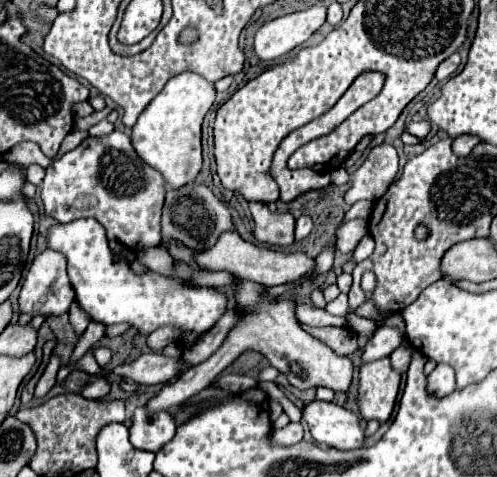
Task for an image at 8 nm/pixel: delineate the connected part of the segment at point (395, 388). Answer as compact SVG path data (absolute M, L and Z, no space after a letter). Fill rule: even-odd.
M387 358L361 366L357 406L367 422L377 420L379 424L385 424L389 420L399 392L399 382L401 376L391 368Z

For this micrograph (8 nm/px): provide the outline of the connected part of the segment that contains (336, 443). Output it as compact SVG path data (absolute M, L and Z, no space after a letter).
M311 400L301 410L315 442L337 450L353 450L363 446L365 436L357 414L325 400Z

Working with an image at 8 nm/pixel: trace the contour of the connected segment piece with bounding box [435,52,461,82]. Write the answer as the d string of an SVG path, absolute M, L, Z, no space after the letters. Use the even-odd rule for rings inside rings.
M455 52L455 54L451 54L447 60L443 60L439 66L437 66L437 72L435 72L435 80L437 82L443 82L443 80L447 80L455 70L457 70L457 66L459 66L459 62L461 62L461 58L459 58L459 54Z

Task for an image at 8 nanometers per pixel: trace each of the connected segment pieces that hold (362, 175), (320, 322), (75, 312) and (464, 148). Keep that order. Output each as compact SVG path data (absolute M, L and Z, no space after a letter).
M391 144L371 148L367 160L355 174L351 174L353 186L345 194L345 202L353 206L357 200L377 200L385 194L397 174L397 150Z
M297 304L297 316L307 326L347 326L345 318L331 316L327 310L317 310L311 304Z
M73 302L73 304L71 304L71 310L69 310L69 322L71 322L73 332L77 334L77 338L81 338L83 332L85 332L85 328L87 328L87 324L91 322L91 318L79 308L77 302Z
M459 136L453 140L453 152L457 156L469 156L469 152L473 150L475 144L479 144L481 140L475 140L475 136Z

